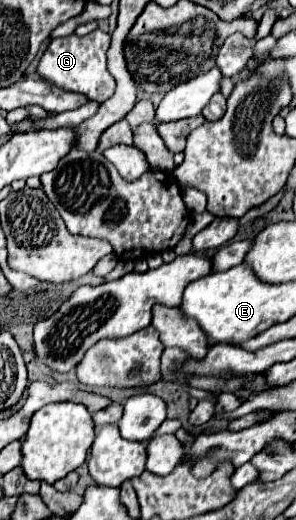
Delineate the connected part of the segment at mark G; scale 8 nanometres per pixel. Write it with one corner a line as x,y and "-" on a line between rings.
99,28
89,32
87,36
71,34
65,38
53,38
39,60
37,74
57,88
81,92
89,96
91,100
105,102
115,92
115,80
111,78
111,72
107,70
107,58
105,58
109,42
111,42
111,36

